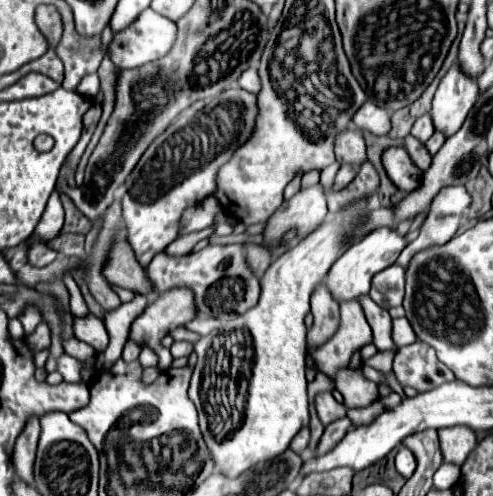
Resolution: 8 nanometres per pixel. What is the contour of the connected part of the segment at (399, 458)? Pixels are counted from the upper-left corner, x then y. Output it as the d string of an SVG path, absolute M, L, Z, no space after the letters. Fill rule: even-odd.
M399 446L399 452L397 452L397 456L395 456L395 468L397 468L397 472L401 474L401 476L405 476L405 478L409 478L413 472L415 472L415 466L417 466L417 462L415 462L415 456L413 456L413 452L407 448L407 446Z

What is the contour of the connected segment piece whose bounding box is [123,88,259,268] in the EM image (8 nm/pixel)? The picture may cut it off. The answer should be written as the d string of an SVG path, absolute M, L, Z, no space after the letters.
M235 88L223 92L209 114L197 114L185 128L171 124L151 142L137 168L125 180L127 192L123 196L127 242L143 268L157 252L165 250L177 238L181 212L217 190L219 168L253 136L257 116L257 96L243 88Z

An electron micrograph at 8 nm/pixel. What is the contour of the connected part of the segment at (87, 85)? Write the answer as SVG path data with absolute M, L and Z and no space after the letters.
M89 74L89 76L85 76L85 78L81 80L79 88L77 88L79 94L83 94L83 96L91 96L91 98L95 98L97 90L99 90L99 76L97 76L97 74Z

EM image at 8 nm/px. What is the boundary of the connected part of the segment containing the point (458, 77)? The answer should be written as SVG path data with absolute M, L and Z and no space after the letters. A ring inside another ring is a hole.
M453 62L433 98L431 116L435 120L435 130L447 132L447 136L455 134L465 122L465 116L475 104L477 96L477 80L465 74L459 62Z

